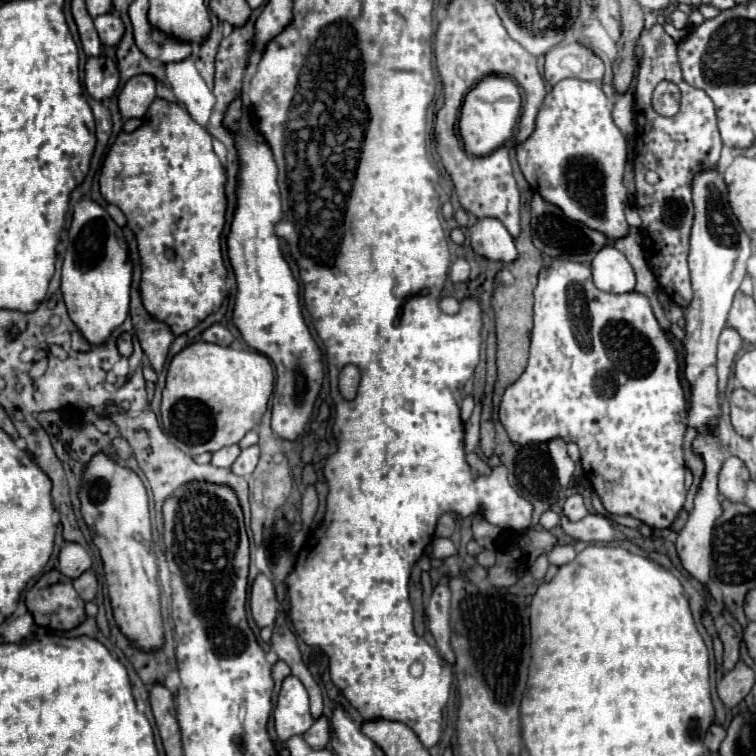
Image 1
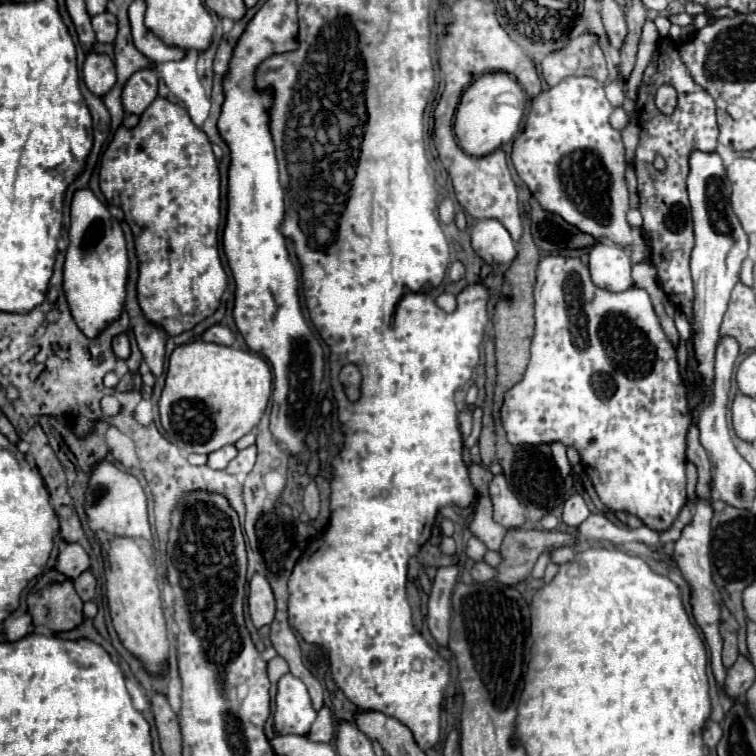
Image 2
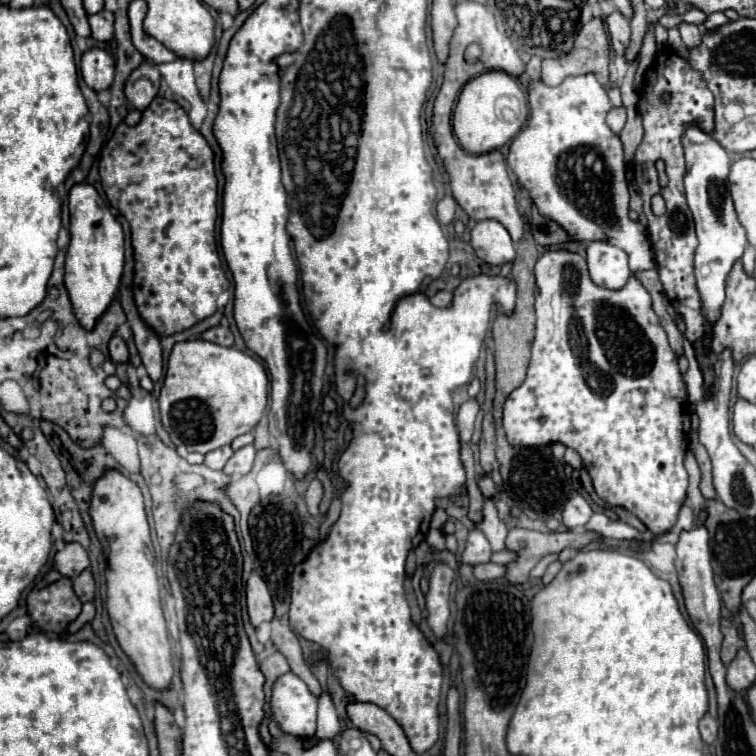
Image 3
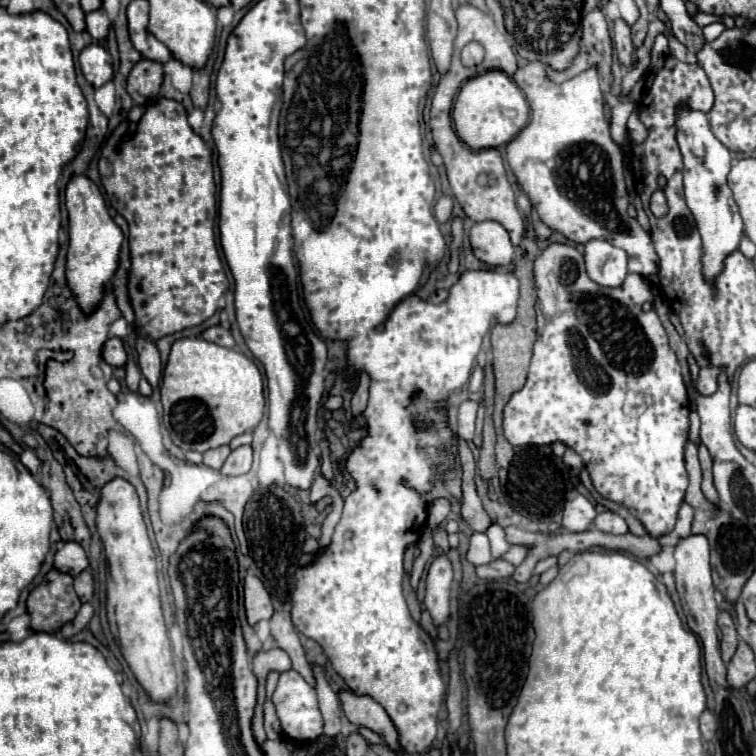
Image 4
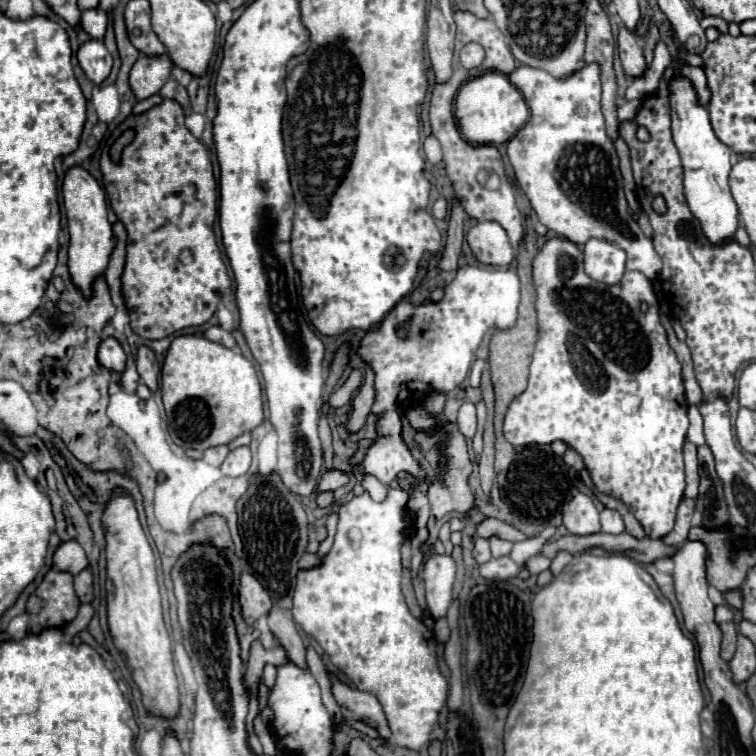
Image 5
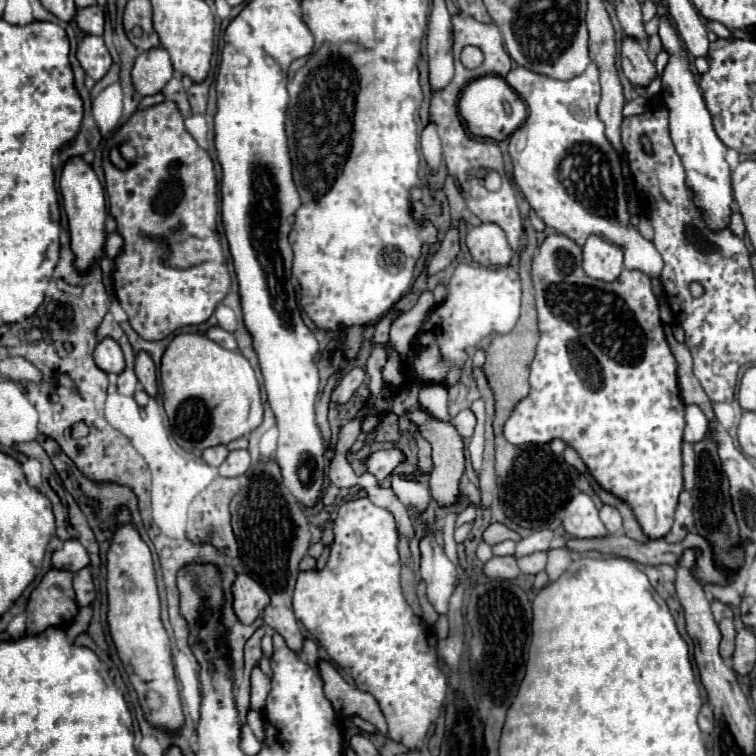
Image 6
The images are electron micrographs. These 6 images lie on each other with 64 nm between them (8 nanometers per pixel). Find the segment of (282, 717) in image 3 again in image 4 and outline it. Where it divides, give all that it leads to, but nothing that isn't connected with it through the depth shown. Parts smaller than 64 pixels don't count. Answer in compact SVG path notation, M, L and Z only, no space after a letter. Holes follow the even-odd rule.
M282 672L272 702L282 724L284 736L290 740L314 740L322 734L322 716L318 710L316 690L294 672Z

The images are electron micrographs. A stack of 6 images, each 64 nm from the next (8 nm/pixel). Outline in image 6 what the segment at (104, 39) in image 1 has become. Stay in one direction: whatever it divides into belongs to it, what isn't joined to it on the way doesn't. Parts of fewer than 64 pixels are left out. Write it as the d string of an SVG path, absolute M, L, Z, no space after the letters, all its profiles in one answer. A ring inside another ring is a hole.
M92 6L92 8L80 8L76 12L76 24L80 30L84 30L86 34L94 34L94 36L102 36L104 32L104 10L100 6Z

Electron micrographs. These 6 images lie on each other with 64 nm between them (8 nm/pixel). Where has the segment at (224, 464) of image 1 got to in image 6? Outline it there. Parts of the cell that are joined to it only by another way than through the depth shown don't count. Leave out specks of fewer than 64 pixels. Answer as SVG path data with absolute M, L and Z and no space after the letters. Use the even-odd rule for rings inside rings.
M212 446L212 448L206 448L202 452L202 458L210 464L210 466L220 466L228 456L228 448L226 446Z

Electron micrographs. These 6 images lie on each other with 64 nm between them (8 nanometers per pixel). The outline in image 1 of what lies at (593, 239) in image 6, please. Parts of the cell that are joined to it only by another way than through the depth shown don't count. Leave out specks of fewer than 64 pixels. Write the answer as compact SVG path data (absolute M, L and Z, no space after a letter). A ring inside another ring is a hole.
M614 246L602 248L594 256L592 274L594 274L596 288L604 292L614 292L614 294L634 292L634 286L636 286L634 270L626 260L626 256Z

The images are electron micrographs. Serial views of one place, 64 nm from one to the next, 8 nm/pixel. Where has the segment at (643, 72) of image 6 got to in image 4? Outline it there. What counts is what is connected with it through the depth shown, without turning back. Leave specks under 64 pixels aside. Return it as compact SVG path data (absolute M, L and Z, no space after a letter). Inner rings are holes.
M614 20L614 46L620 62L626 64L626 68L632 68L634 48L630 42L630 26L624 20Z

